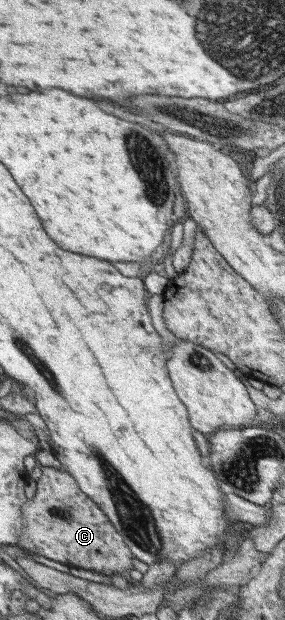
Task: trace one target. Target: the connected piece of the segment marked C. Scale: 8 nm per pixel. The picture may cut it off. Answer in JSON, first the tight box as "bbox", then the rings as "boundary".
{"bbox":[18,467,140,584],"boundary":[[[43,467],[41,470],[41,477],[32,485],[29,504],[25,505],[27,525],[18,545],[31,554],[91,570],[106,581],[113,574],[123,576],[130,584],[138,581],[140,577],[131,562],[135,554],[97,501],[93,502],[93,498],[81,490],[80,482],[64,468]]]}

